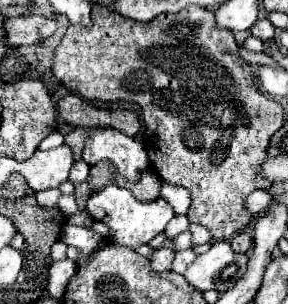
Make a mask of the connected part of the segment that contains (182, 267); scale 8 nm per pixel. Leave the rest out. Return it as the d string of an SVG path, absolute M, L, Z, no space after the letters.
M180 250L180 252L176 252L176 256L174 256L172 270L174 270L174 272L184 274L184 272L186 272L186 268L188 268L188 264L192 264L194 260L196 260L194 250Z

